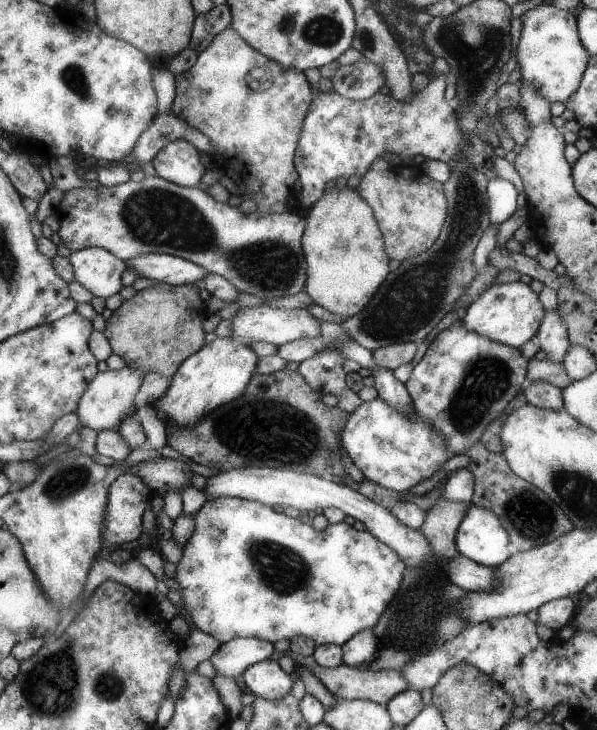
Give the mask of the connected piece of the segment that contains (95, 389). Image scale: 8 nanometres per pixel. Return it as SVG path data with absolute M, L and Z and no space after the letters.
M129 365L117 370L99 372L99 375L86 387L86 390L83 390L83 395L79 398L78 407L75 410L78 426L95 430L95 432L117 430L121 421L137 410L134 401L135 394L141 386L143 375L141 370L133 369Z

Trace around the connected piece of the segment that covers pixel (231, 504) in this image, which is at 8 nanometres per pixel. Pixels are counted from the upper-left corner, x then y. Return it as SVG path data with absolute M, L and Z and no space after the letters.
M219 497L214 499L207 499L204 504L199 508L196 512L194 518L194 529L193 534L189 537L189 540L183 545L183 552L179 557L179 560L176 564L176 574L175 580L178 582L178 587L180 588L180 594L183 601L183 607L185 610L189 612L189 616L191 617L191 622L194 624L195 628L201 630L205 634L209 634L213 638L217 639L220 644L226 643L231 639L240 639L243 637L253 637L259 640L269 641L274 643L276 640L285 639L290 640L294 636L305 636L305 638L311 638L313 642L315 642L315 646L322 644L336 644L343 645L347 641L350 640L351 637L354 636L355 633L358 633L363 629L371 629L372 626L375 626L375 623L378 621L378 618L382 616L383 612L385 612L387 605L393 600L395 593L398 592L399 588L401 588L403 573L405 572L405 568L407 567L405 563L398 557L398 554L392 550L390 546L387 546L382 540L375 538L370 532L355 532L355 530L351 530L349 526L345 526L345 524L341 523L333 523L328 524L324 530L316 532L311 527L311 524L302 524L298 518L292 519L283 513L277 513L275 510L271 509L269 505L264 505L260 502L250 501L249 499L240 499L237 497Z

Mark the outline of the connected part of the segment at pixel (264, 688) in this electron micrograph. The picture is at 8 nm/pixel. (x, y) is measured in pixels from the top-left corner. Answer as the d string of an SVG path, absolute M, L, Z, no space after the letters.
M268 658L250 664L241 676L255 697L271 700L285 696L294 684L279 664Z

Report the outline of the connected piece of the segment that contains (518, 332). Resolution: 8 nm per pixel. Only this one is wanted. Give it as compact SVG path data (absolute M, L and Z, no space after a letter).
M514 281L487 287L487 290L469 304L461 318L468 331L517 349L537 332L544 310L538 294L529 285Z

